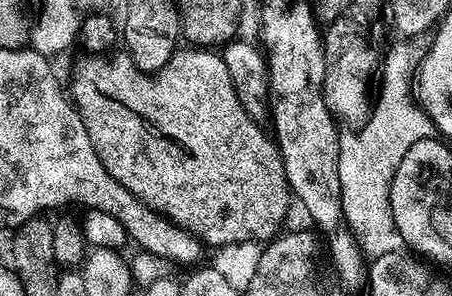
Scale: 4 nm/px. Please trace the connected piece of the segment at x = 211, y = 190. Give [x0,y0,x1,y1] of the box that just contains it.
[72,47,291,247]

